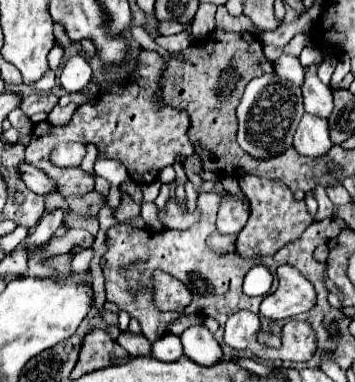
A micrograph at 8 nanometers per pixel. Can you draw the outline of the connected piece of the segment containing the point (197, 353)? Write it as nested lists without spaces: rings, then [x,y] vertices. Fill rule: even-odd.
[[[191,326],[181,334],[183,350],[189,360],[201,366],[215,366],[223,360],[223,350],[205,326]]]

